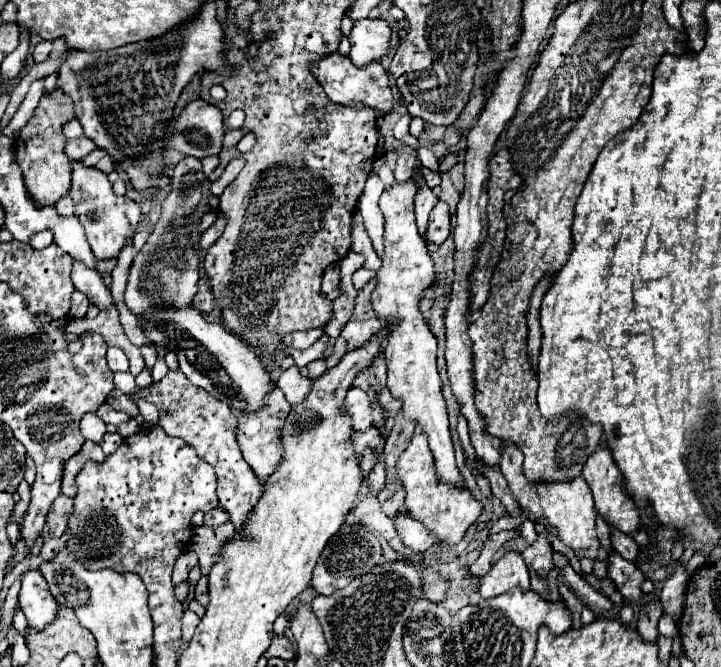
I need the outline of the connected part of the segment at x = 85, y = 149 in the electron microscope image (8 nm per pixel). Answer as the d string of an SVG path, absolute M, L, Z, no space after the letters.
M77 137L77 139L69 139L65 145L65 153L71 161L79 161L81 157L85 157L87 153L91 153L95 149L95 143L87 137Z

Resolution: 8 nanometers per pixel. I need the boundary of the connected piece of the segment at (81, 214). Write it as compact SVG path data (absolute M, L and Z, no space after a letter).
M73 163L73 185L69 195L75 203L75 215L85 227L87 241L91 243L91 251L97 261L105 259L117 259L121 249L127 241L133 239L141 209L137 203L133 203L129 197L117 197L111 191L111 183L105 173L93 169L93 167L81 167L81 163Z

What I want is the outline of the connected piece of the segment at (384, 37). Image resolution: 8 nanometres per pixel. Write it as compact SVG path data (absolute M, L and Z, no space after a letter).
M363 19L355 21L355 27L349 35L351 53L349 59L355 67L367 67L373 61L379 61L383 55L389 53L389 39L391 27L383 19Z

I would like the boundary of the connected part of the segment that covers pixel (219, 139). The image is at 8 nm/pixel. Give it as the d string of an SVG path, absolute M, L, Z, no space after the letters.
M203 99L191 101L175 123L177 133L169 139L169 147L185 155L203 159L219 155L223 147L223 113Z

